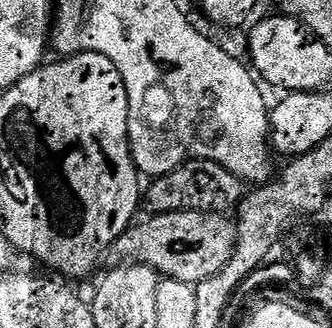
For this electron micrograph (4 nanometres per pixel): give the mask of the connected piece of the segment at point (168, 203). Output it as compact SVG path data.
M191 160L164 176L155 177L149 184L142 194L142 206L149 215L182 210L222 214L231 211L244 195L240 179L218 163L206 160Z

